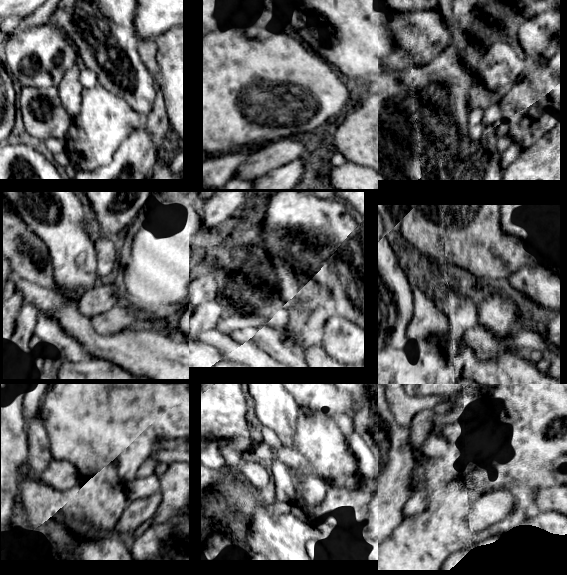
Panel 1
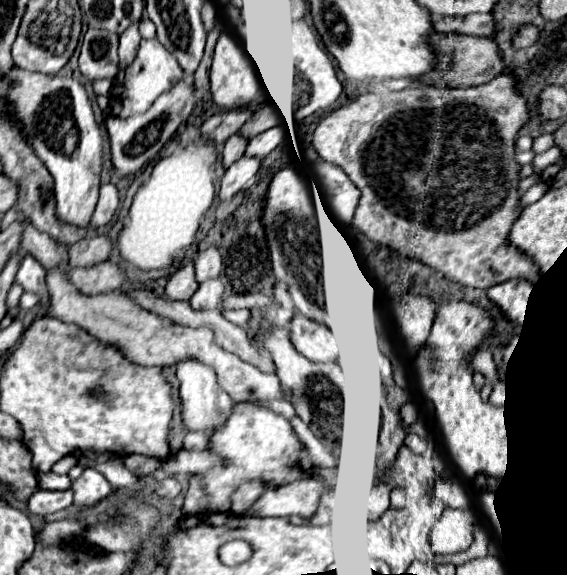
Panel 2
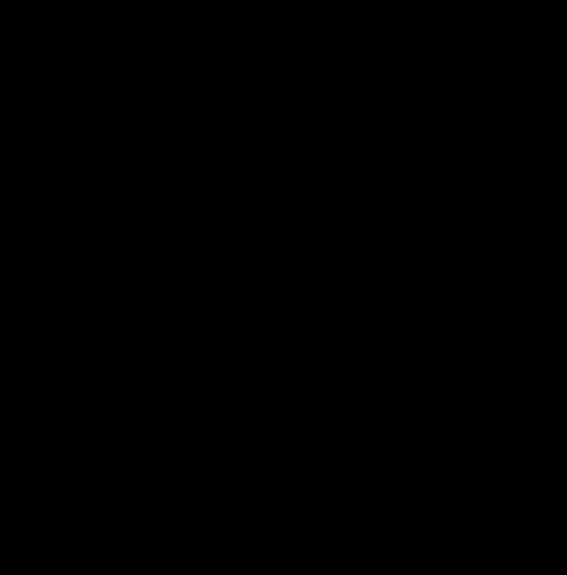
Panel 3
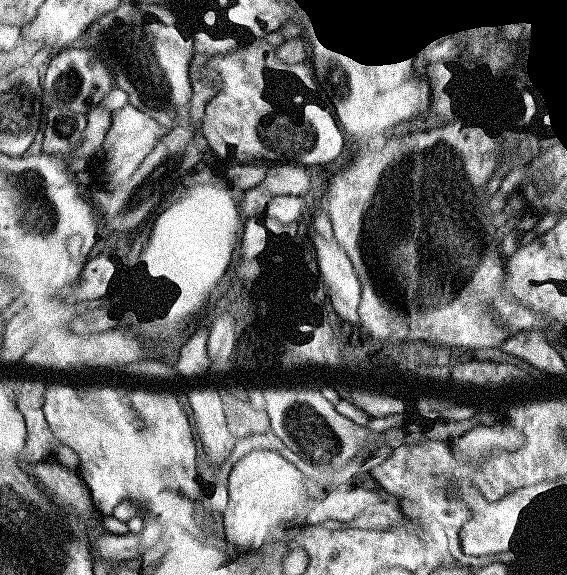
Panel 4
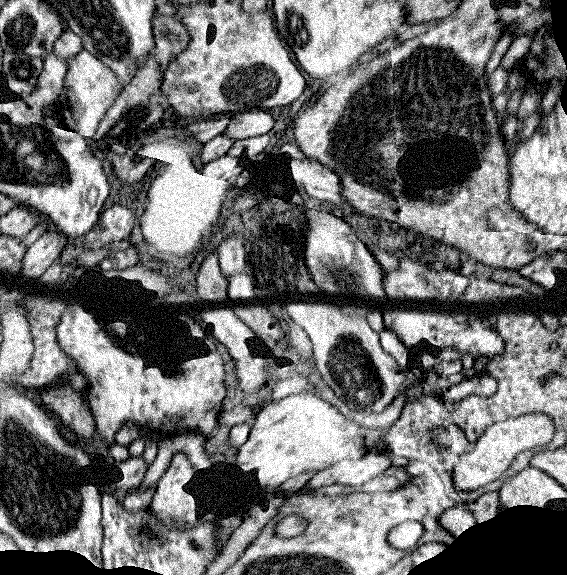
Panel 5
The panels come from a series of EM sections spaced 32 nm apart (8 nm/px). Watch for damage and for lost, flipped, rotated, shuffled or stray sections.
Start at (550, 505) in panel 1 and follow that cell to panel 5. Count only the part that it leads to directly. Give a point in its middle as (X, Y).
(566, 467)

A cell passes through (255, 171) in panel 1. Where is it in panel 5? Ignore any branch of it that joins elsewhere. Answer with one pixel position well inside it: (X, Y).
(252, 123)

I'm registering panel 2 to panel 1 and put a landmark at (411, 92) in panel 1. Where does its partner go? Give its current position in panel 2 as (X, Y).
(437, 111)

